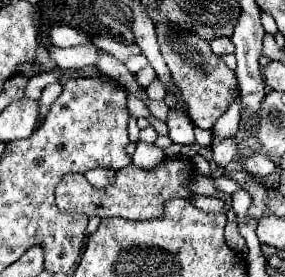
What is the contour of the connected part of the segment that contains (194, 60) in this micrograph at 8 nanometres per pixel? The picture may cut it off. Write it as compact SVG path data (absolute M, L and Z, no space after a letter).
M162 25L156 29L156 35L172 79L182 89L184 101L188 103L188 113L192 121L202 129L212 129L212 125L228 109L236 93L236 73L230 71L224 61L212 53L210 43L200 39L196 33L182 33L168 25Z

